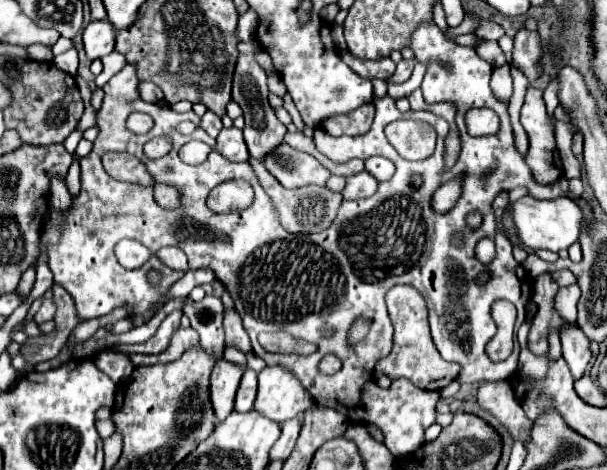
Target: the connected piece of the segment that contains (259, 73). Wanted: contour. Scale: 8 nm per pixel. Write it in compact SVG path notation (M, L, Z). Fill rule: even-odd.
M248 40L248 42L240 42L238 44L240 56L238 56L238 64L236 64L236 72L234 72L234 84L232 84L232 98L240 104L240 108L244 110L244 140L248 146L248 152L252 158L260 158L264 160L272 150L276 150L276 146L280 146L284 142L284 134L287 128L276 118L272 106L268 104L268 86L266 86L266 74L264 68L256 62L254 54L260 50L260 42Z

